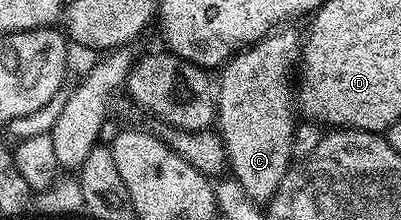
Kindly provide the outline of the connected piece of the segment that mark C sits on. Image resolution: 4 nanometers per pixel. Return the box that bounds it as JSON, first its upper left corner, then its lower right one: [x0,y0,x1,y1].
[217,27,301,203]

